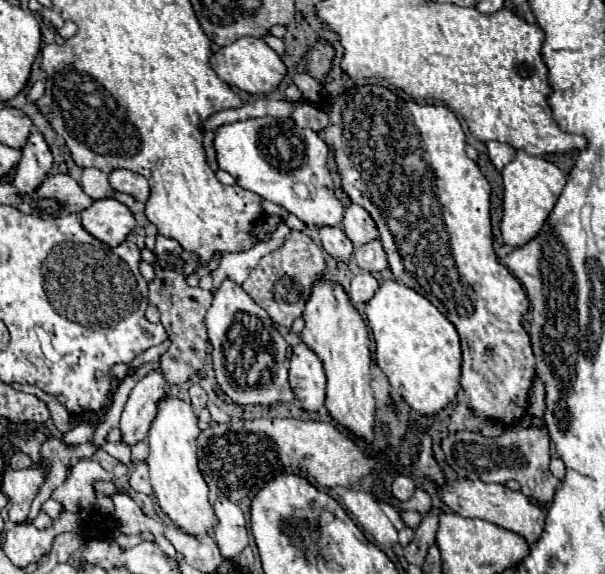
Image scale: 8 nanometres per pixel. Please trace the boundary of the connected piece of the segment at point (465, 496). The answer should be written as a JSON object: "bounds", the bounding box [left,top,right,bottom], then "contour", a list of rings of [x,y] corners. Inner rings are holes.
{"bounds":[439,481,549,543],"contour":[[[455,481],[455,483],[447,483],[447,487],[439,489],[439,495],[443,499],[443,503],[447,503],[457,515],[461,517],[477,517],[477,519],[485,519],[489,523],[495,523],[503,529],[515,531],[517,535],[523,535],[529,543],[535,543],[541,533],[543,533],[543,525],[547,519],[547,509],[549,505],[537,503],[533,499],[529,499],[527,495],[523,495],[521,491],[511,491],[505,485],[495,485],[495,483],[483,483],[483,481]]]}

